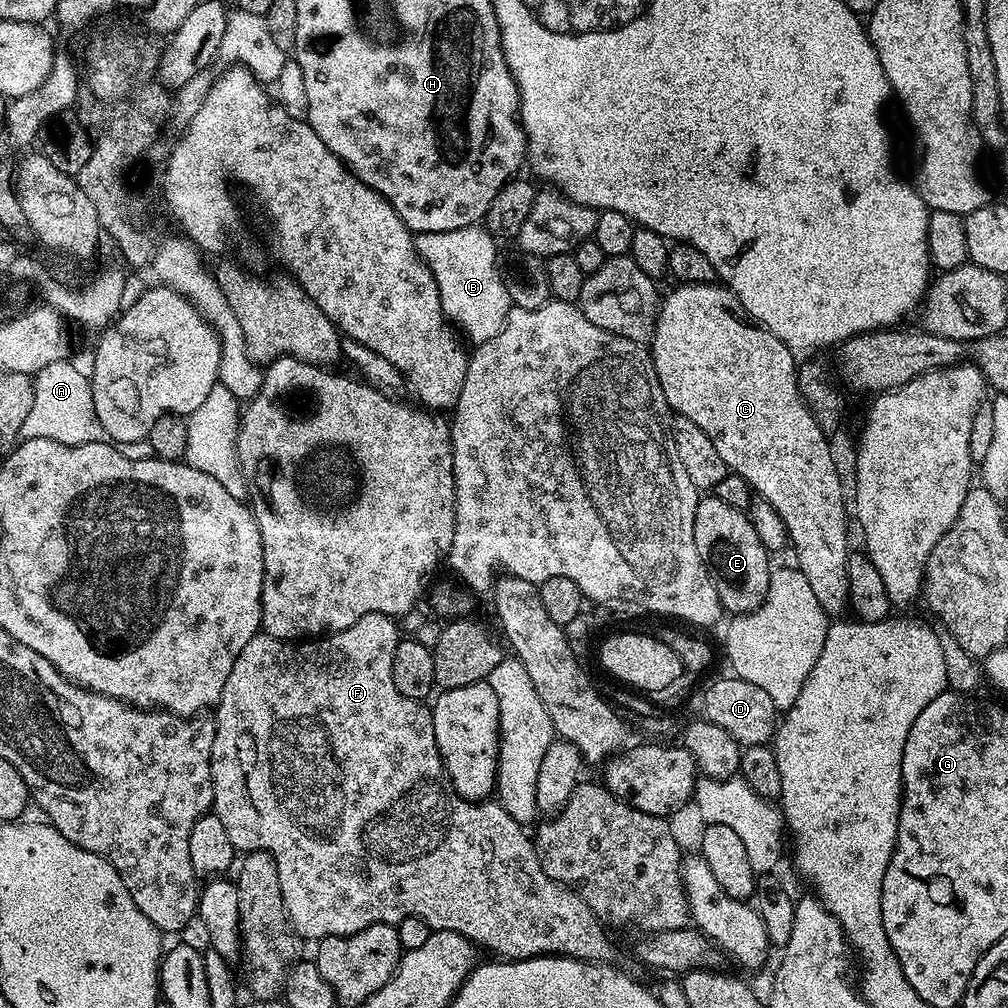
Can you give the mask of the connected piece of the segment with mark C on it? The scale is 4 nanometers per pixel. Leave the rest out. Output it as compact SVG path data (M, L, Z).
M677 283L676 289L669 296L665 295L660 302L660 313L656 316L656 328L652 331L650 341L650 355L654 369L654 380L658 385L658 392L664 395L664 400L673 408L676 416L684 416L714 442L714 450L722 454L722 462L727 468L736 472L754 489L763 499L768 500L774 506L774 510L782 518L782 522L788 531L791 551L796 551L795 567L799 568L802 574L806 574L806 582L814 589L814 598L818 598L818 606L829 618L840 618L849 611L848 602L848 528L844 525L844 484L840 481L840 472L836 469L836 460L832 457L832 448L828 445L829 437L818 426L816 417L812 415L812 409L804 401L804 394L800 386L798 375L798 363L794 357L793 349L780 341L777 336L770 334L759 324L746 318L746 313L740 307L740 303L732 295L729 288L719 283L710 284L682 284Z

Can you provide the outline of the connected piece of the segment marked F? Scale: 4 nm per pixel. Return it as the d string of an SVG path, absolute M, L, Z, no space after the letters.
M375 612L374 614L366 614L362 618L358 618L358 622L354 622L354 626L346 626L346 630L330 632L321 635L319 638L304 638L299 642L289 642L279 640L267 634L257 634L254 638L250 638L250 642L246 642L246 646L242 646L242 654L238 654L238 658L234 662L234 670L230 672L230 678L226 680L226 686L220 695L220 702L214 708L216 733L214 734L212 757L210 758L212 808L214 809L214 814L222 822L222 826L226 826L226 834L230 834L230 842L233 848L244 854L249 852L269 852L271 854L278 866L278 882L282 882L282 898L284 899L284 908L288 912L288 922L292 925L297 937L304 939L305 936L306 939L312 940L311 942L322 941L328 936L353 936L362 930L366 930L372 924L397 925L406 918L417 916L428 923L429 929L438 932L457 932L477 945L483 946L485 944L486 947L493 948L500 955L497 957L503 958L505 961L531 960L534 956L569 956L575 960L611 961L613 959L611 957L612 940L604 933L605 925L588 909L586 902L579 894L570 888L565 888L558 881L551 880L540 869L540 860L536 856L536 845L533 837L529 833L528 836L524 833L527 832L525 825L519 824L514 818L510 818L510 814L495 799L489 798L483 802L469 802L460 799L455 792L450 790L450 781L444 770L444 760L440 757L440 751L434 738L434 722L432 721L431 711L421 701L411 700L402 694L398 694L398 686L394 686L394 674L392 673L394 650L399 646L402 639L402 633L396 629L396 624L397 621L393 617L381 612Z

